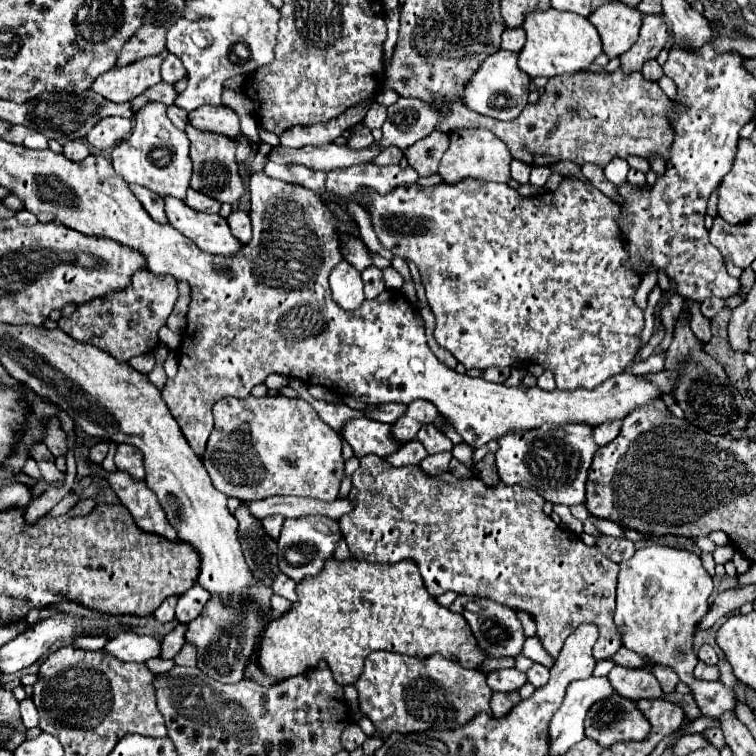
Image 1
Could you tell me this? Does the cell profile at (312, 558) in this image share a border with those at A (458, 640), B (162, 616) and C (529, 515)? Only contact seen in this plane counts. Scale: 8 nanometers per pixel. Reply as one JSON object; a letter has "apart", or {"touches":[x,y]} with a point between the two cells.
{"A":{"touches":[318,573]},"B":"apart","C":{"touches":[339,528]}}

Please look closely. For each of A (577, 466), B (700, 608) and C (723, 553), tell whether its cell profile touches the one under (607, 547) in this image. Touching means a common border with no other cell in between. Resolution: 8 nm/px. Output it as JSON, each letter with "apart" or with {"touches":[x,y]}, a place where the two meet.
{"A":"apart","B":{"touches":[629,558]},"C":"apart"}

